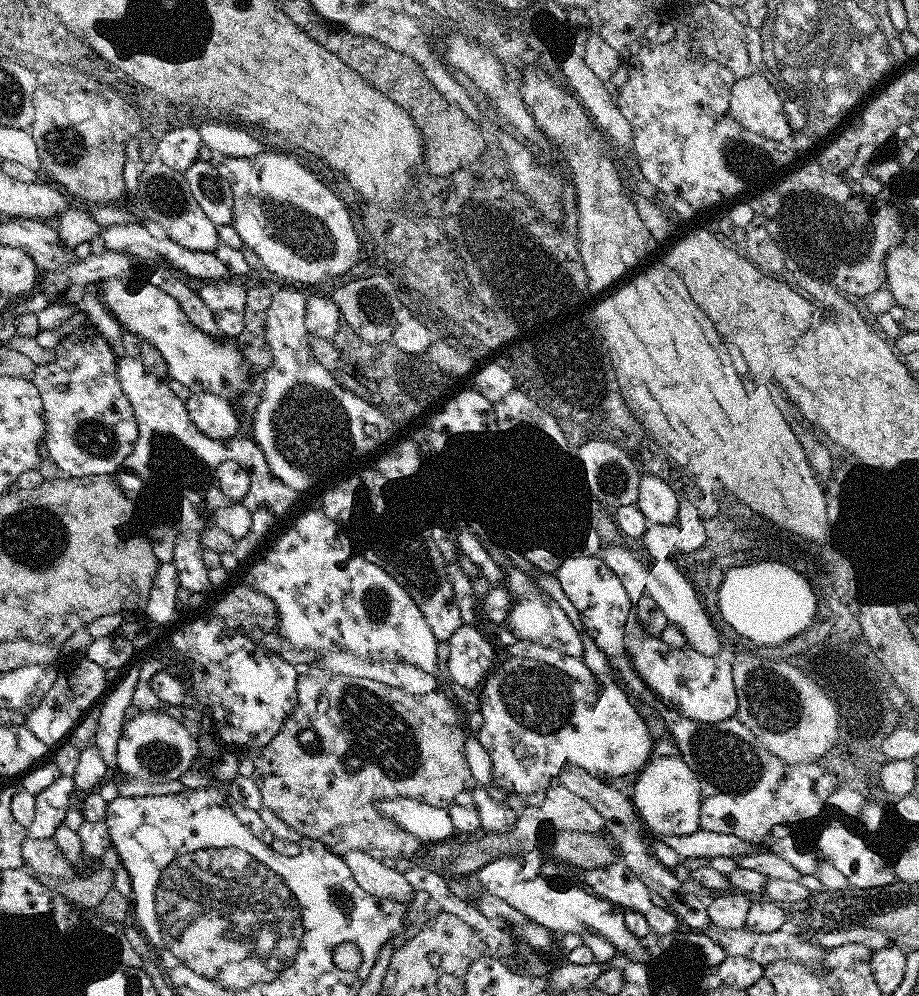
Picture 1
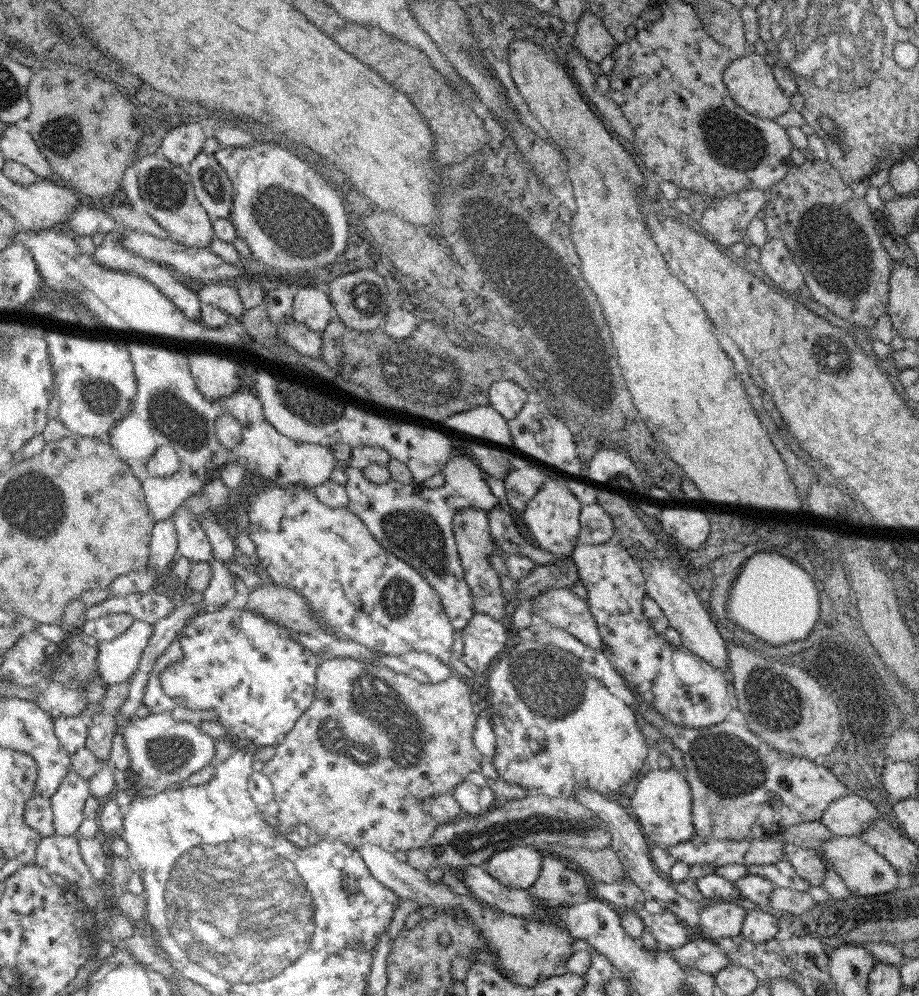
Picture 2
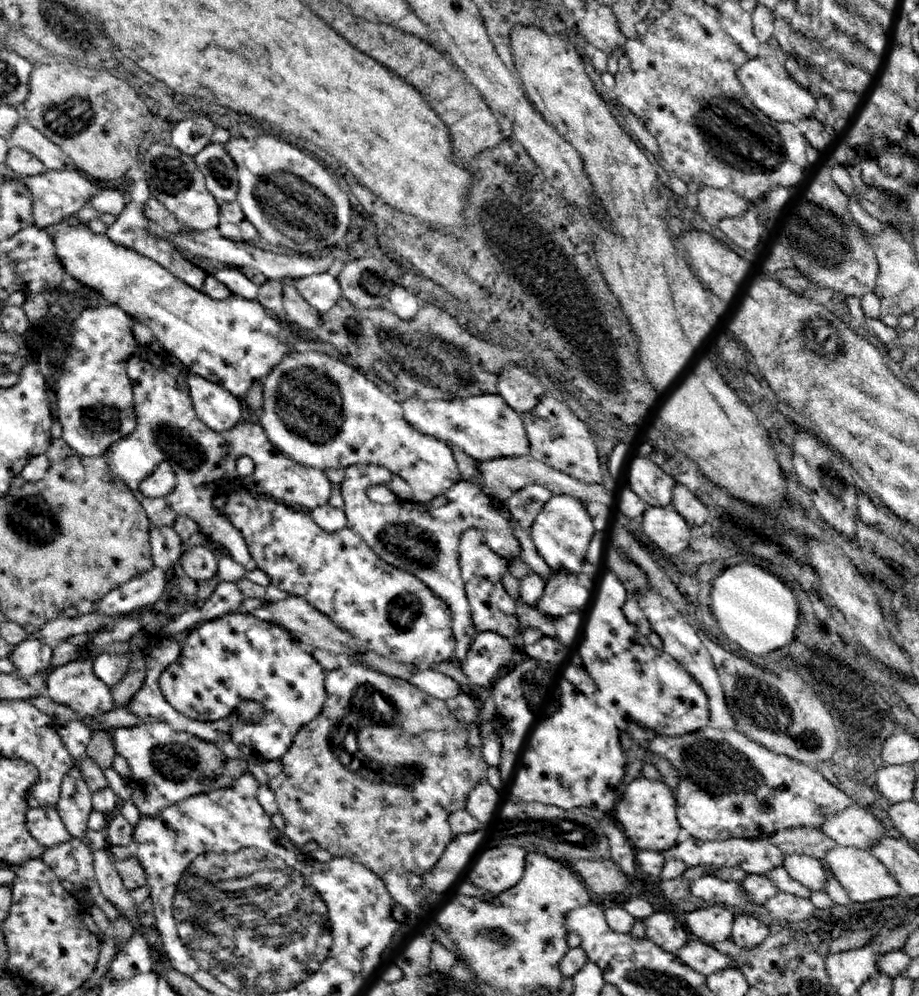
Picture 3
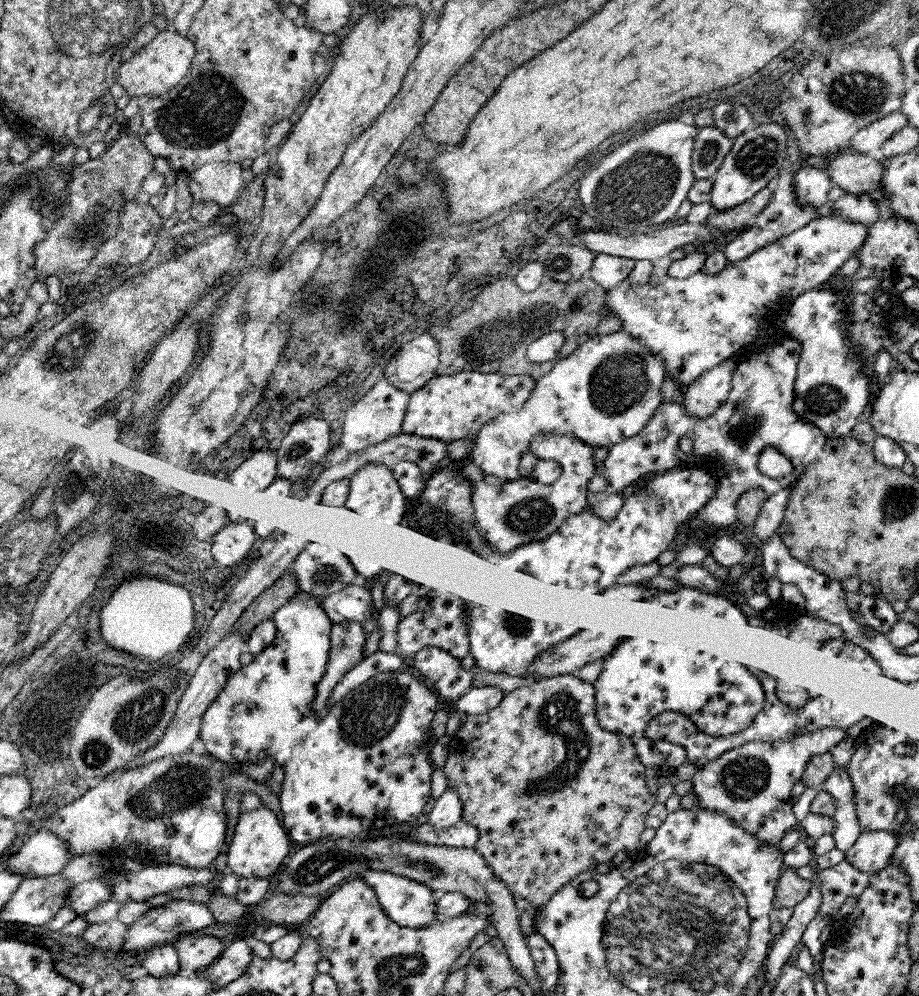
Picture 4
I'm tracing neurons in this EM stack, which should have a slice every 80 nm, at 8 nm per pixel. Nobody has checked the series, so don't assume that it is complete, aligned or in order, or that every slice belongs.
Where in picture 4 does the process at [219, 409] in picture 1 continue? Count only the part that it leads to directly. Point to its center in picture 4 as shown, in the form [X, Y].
[705, 394]

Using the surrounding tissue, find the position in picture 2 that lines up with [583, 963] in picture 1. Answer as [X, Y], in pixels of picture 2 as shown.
[580, 971]

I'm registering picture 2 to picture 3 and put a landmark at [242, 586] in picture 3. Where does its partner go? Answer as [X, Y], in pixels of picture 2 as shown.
[239, 573]

